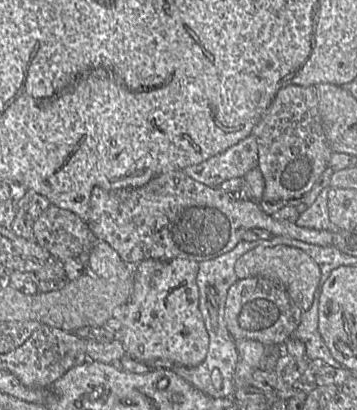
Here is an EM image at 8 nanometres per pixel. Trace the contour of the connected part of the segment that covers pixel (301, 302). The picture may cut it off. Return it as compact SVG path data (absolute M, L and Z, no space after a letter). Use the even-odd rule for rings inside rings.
M287 245L259 246L248 251L237 260L235 273L240 280L260 276L281 285L303 312L312 307L321 280L319 265L303 250Z

